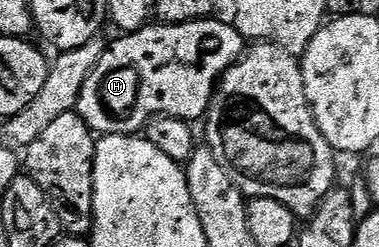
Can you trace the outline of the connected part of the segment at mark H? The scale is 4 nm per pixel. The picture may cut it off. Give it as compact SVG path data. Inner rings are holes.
M219 17L197 19L187 23L155 22L139 31L119 34L118 40L102 52L96 69L88 73L88 81L80 89L78 115L95 136L132 135L141 132L156 115L171 115L187 121L201 120L210 108L218 80L232 64L237 63L247 50L247 40L235 29L233 22Z

